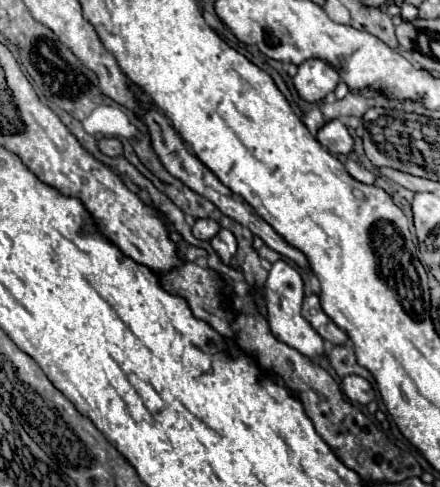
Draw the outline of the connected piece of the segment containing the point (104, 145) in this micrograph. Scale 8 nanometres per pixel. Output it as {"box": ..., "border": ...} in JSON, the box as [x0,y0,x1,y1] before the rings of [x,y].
{"box":[98,138,122,156],"border":[[[100,138],[98,140],[98,148],[106,156],[120,156],[122,154],[122,142],[118,138]]]}

